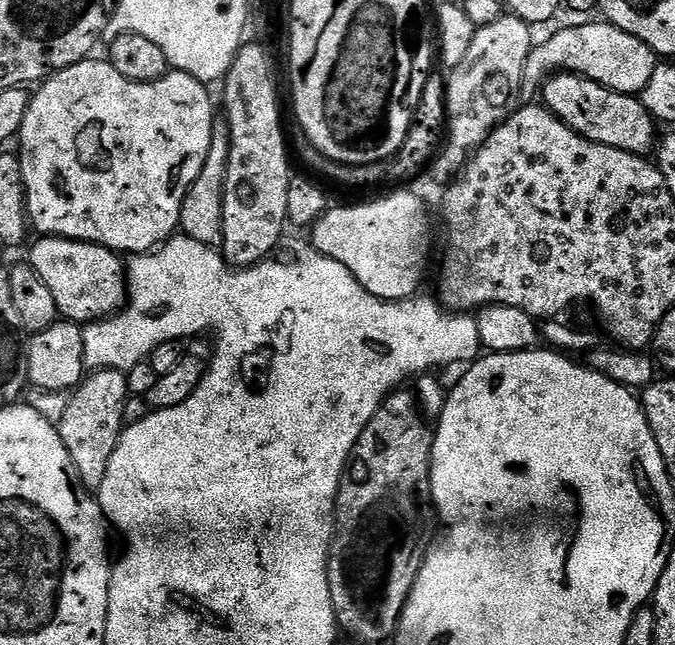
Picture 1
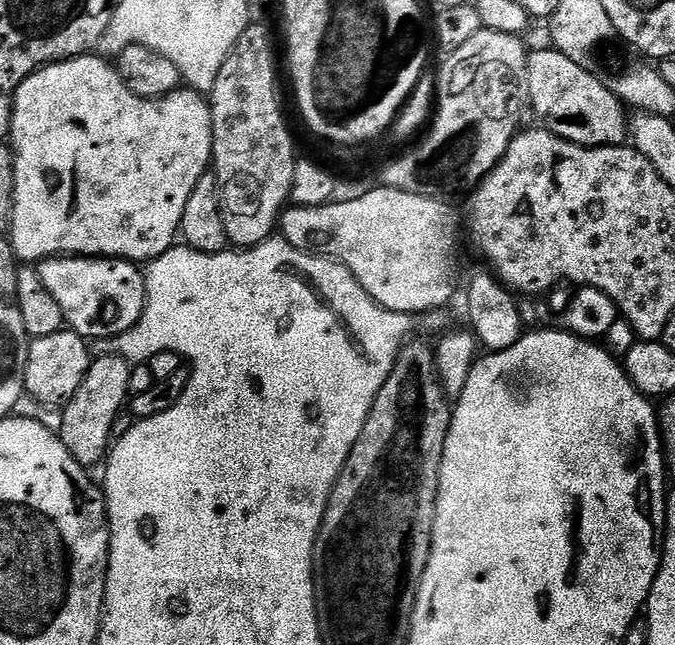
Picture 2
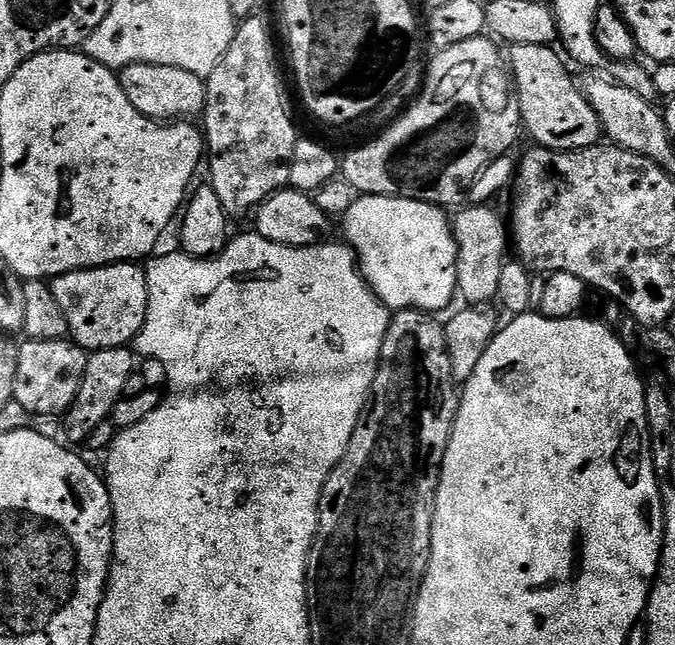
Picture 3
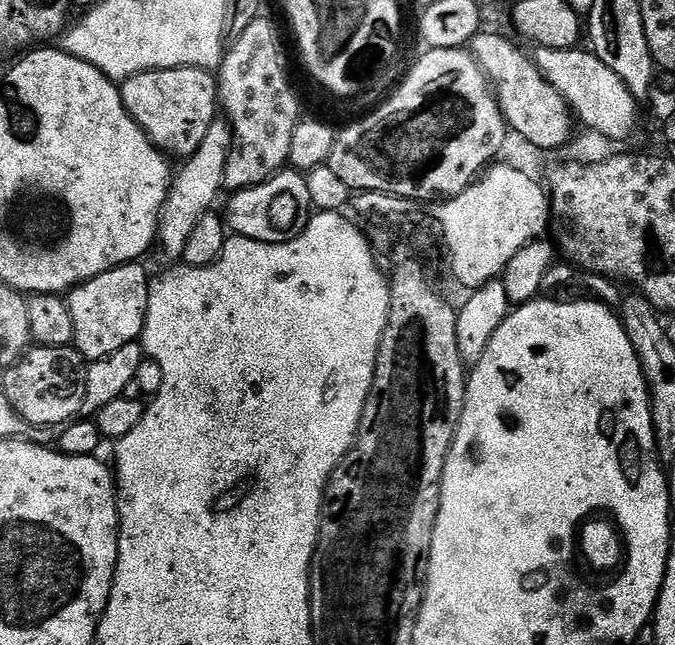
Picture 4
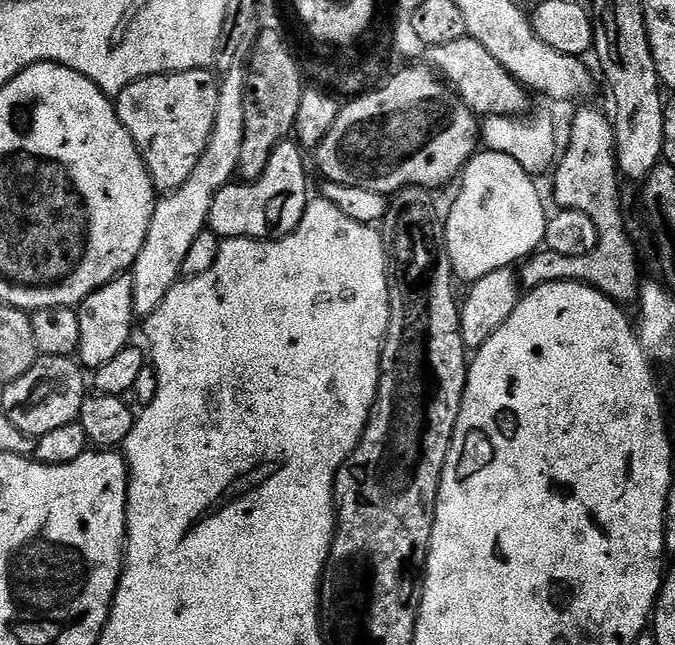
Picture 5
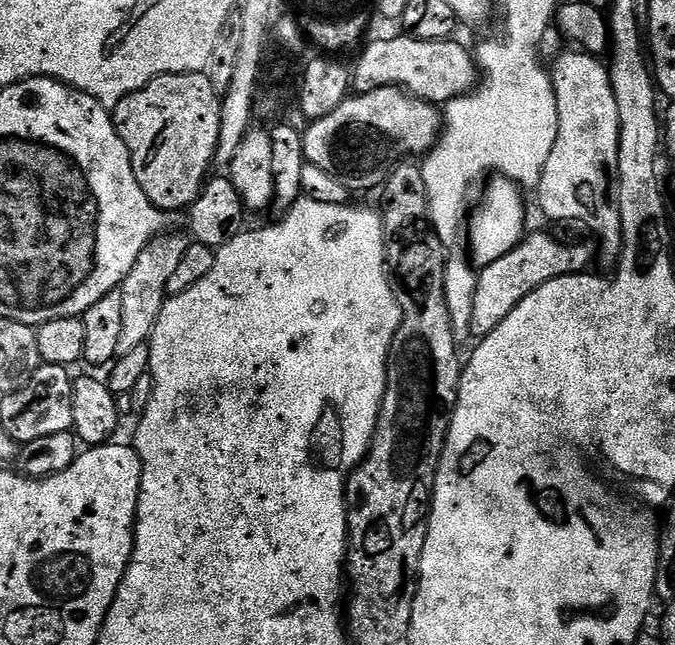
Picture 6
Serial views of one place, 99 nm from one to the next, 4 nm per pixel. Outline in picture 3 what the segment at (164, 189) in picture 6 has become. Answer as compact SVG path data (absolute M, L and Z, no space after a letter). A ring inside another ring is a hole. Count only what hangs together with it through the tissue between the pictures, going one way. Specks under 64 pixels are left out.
M131 64L119 69L120 85L130 98L130 106L157 122L184 122L196 118L204 111L206 102L205 81L190 70L178 70L178 66L157 64Z

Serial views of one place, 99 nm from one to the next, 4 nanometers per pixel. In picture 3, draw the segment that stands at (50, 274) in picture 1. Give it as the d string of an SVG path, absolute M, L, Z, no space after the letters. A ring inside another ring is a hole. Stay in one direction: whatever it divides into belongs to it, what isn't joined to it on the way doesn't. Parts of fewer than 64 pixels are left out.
M139 263L103 264L100 268L83 268L51 277L52 293L66 317L68 336L72 343L91 354L98 350L131 345L146 322L148 309L148 273Z

